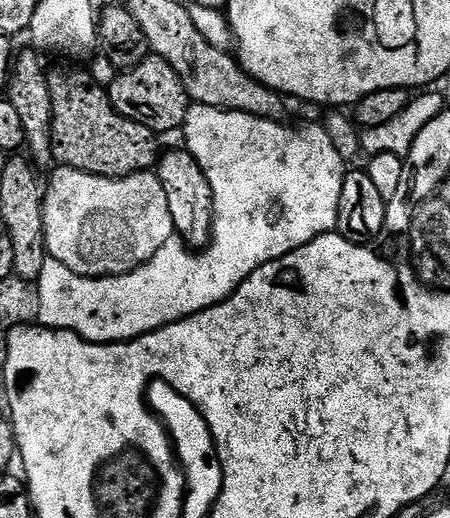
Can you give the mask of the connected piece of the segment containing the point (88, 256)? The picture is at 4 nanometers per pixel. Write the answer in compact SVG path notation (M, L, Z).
M62 166L54 169L51 185L48 183L43 197L45 218L45 242L50 259L61 262L78 276L124 276L147 264L165 242L176 235L173 214L169 214L169 202L165 198L165 186L161 186L154 171L134 172L131 176L98 176L85 170L73 170Z

